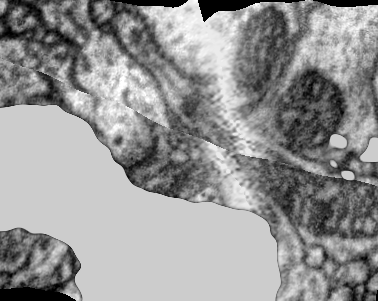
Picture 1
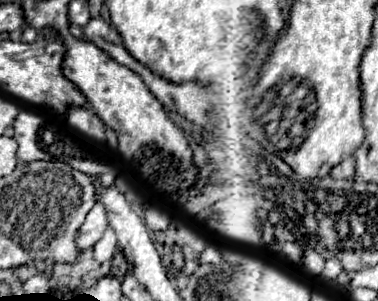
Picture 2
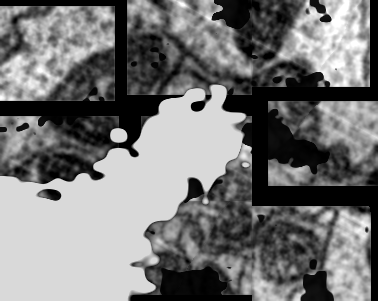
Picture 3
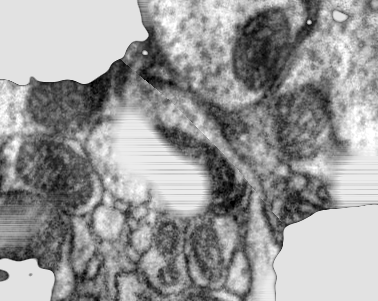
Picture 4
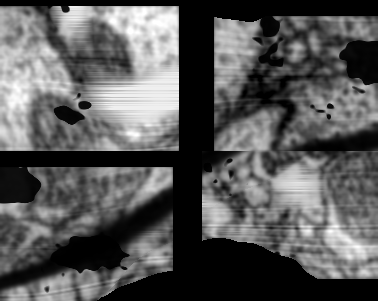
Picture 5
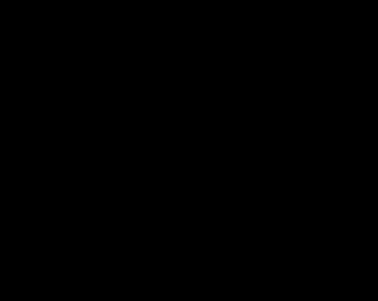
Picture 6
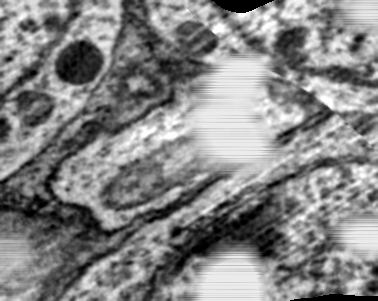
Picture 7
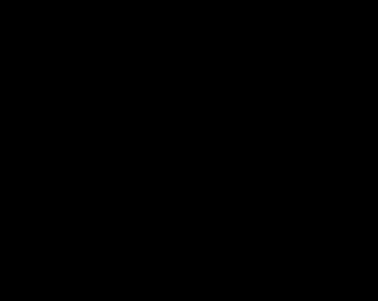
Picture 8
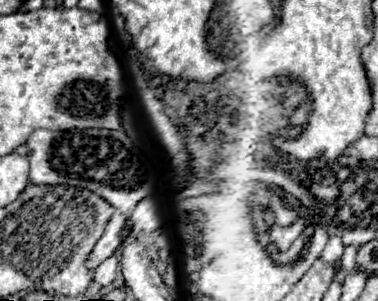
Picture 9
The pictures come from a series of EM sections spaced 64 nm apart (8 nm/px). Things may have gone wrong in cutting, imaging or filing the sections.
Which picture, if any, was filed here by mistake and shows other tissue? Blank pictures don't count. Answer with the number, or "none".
7

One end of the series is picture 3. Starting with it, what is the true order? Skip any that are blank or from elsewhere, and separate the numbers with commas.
3, 4, 5, 9, 2, 1

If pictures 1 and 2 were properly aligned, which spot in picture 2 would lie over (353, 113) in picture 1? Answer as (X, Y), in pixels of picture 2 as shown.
(332, 108)

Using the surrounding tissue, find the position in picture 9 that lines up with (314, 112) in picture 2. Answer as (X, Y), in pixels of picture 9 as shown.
(310, 98)

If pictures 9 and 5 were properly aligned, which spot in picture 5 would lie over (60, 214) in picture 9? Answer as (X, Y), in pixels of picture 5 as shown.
(367, 171)

